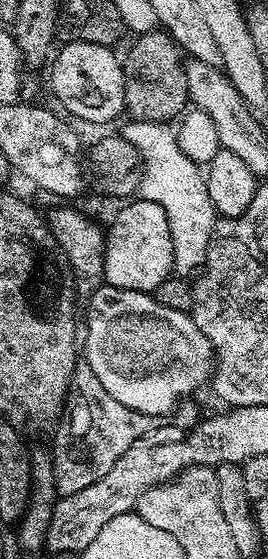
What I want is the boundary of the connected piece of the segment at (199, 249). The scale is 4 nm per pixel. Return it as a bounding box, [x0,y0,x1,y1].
[122,121,218,277]

